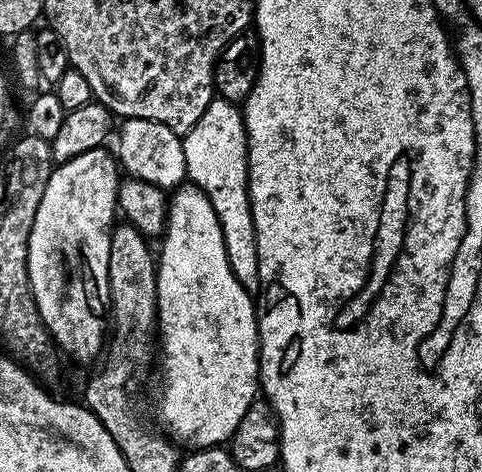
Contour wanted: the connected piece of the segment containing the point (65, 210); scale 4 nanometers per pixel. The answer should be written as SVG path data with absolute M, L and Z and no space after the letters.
M100 147L85 151L85 155L77 155L77 159L69 159L64 165L55 165L52 168L45 195L41 195L41 207L37 207L37 219L33 219L33 231L29 235L27 248L29 283L37 311L44 327L51 332L52 341L75 361L94 362L104 352L105 334L109 329L107 264L109 239L116 220L114 217L117 217L117 206L114 200L109 199L107 177L114 175L117 161L105 150L106 148Z

